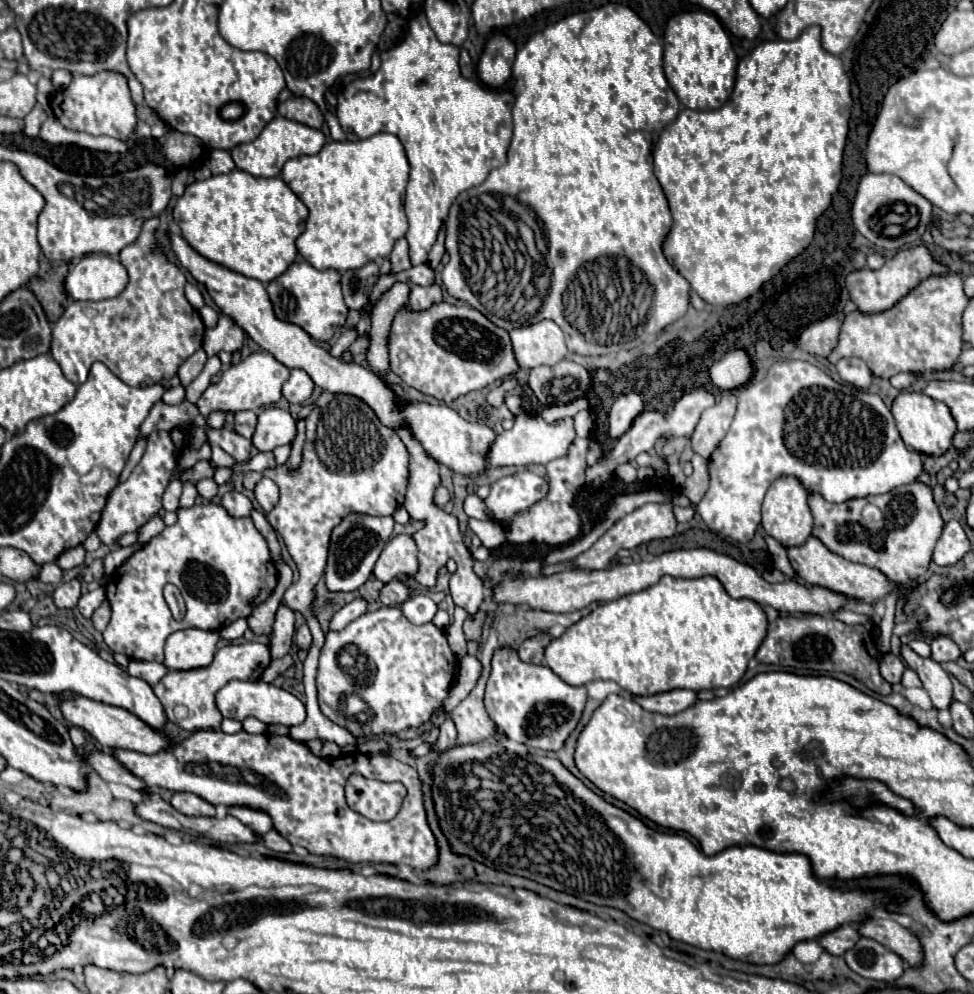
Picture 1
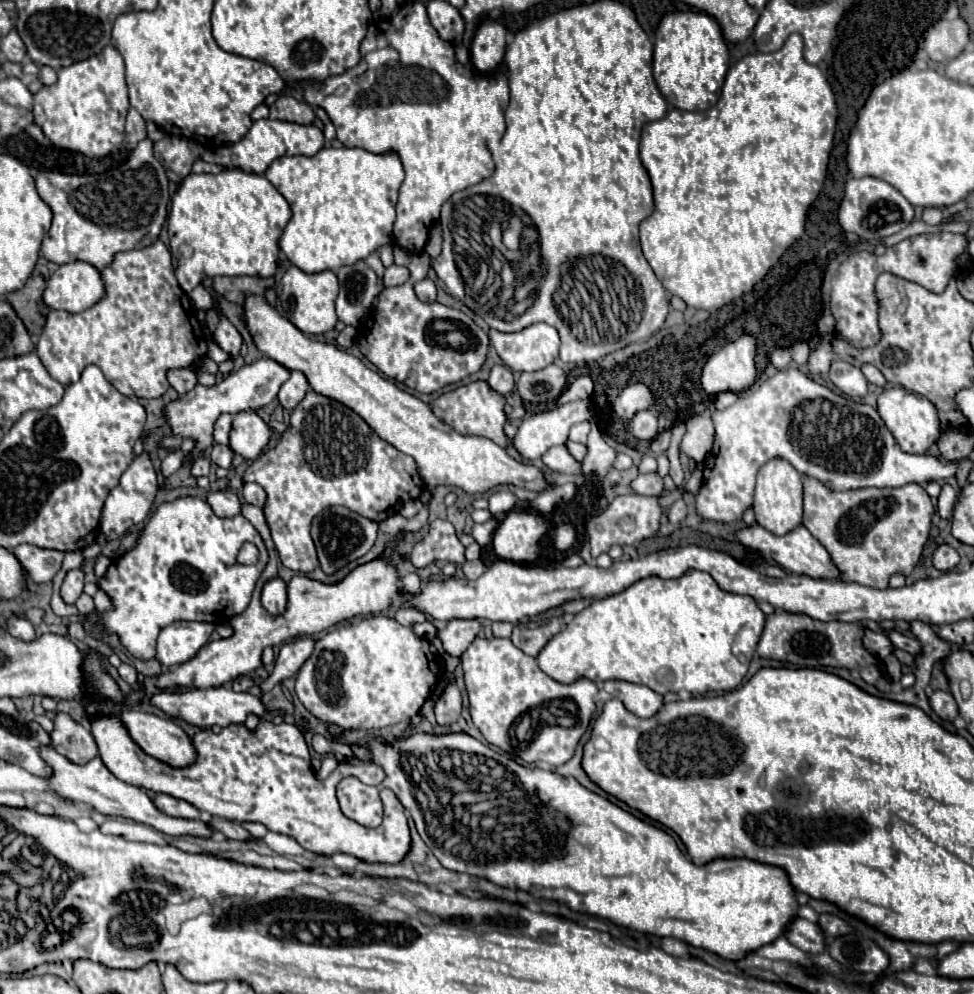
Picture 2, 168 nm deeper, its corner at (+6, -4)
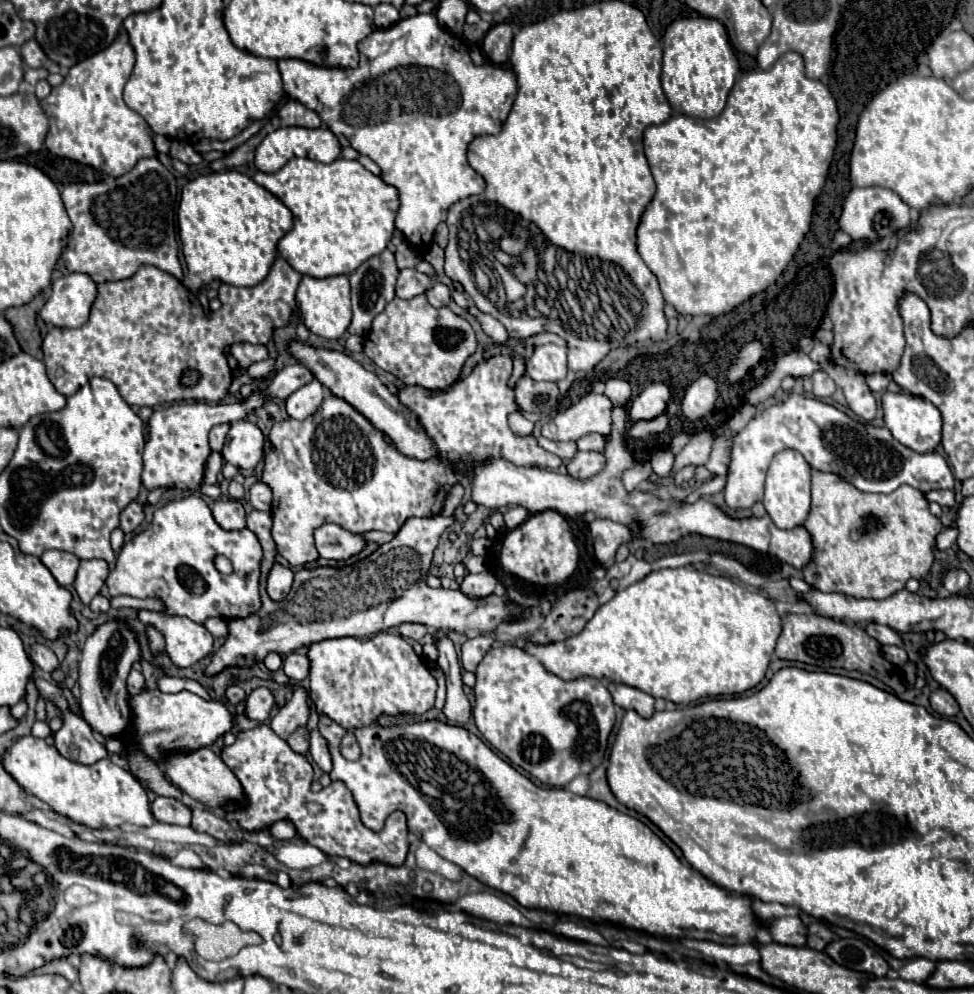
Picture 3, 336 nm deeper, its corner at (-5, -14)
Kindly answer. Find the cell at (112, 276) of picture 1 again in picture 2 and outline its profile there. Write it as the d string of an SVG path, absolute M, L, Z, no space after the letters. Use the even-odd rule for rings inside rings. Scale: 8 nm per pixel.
M86 262L62 264L46 282L42 302L52 310L84 312L104 296L100 272Z

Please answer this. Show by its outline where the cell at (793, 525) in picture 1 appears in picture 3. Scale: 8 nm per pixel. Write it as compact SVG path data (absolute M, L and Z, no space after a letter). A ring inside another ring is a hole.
M785 450L773 458L773 464L767 470L763 504L777 528L793 530L807 520L811 508L811 468L805 464L805 458L799 452Z

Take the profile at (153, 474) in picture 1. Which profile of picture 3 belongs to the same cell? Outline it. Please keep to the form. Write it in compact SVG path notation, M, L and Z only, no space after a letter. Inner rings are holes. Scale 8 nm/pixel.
M133 500L127 504L127 508L121 512L121 518L119 518L119 528L129 534L133 532L141 522L145 520L145 512L143 512L143 504L139 500Z

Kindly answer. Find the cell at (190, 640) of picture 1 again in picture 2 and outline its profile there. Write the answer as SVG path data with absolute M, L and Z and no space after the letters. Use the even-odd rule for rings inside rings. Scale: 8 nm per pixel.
M172 622L158 636L156 660L164 668L184 664L208 642L212 632L210 622Z

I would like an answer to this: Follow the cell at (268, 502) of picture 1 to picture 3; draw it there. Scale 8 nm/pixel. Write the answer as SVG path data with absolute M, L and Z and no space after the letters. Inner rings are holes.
M255 482L249 490L249 502L255 510L263 510L263 512L269 512L271 510L271 492L269 492L269 486L261 484L261 482Z

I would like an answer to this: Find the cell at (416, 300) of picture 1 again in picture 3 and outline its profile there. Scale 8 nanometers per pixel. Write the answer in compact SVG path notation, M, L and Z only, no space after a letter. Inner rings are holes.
M435 282L429 290L427 290L427 300L431 306L435 308L441 308L441 306L447 306L449 300L451 300L451 294L449 294L449 288L441 282Z

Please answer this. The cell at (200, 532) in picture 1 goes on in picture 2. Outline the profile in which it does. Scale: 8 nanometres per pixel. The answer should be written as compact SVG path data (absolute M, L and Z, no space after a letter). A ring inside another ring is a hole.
M182 496L172 502L164 502L148 518L132 550L112 560L112 564L100 578L98 586L114 602L114 610L104 612L104 622L110 628L110 632L120 636L122 644L128 648L132 656L140 660L150 660L156 656L156 638L160 630L170 622L198 620L220 624L222 620L230 620L232 616L244 612L246 606L250 604L252 590L266 562L268 562L266 546L256 528L242 514L232 518L218 518L210 510L206 500L200 500L196 496ZM244 542L252 542L260 550L260 558L254 566L242 566L236 560L238 550Z

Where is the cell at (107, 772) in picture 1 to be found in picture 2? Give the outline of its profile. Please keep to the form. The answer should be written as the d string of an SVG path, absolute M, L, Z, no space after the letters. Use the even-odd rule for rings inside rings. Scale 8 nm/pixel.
M58 712L52 722L54 730L50 732L50 740L58 754L66 756L74 764L86 764L94 758L94 754L98 754L98 746L88 726L72 720L64 712Z

